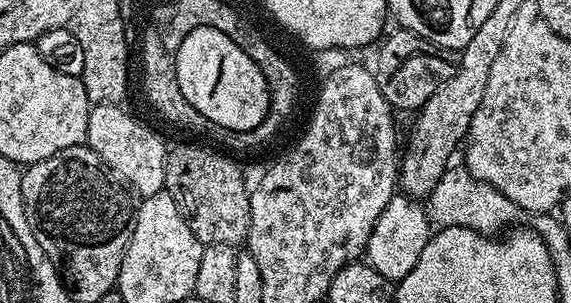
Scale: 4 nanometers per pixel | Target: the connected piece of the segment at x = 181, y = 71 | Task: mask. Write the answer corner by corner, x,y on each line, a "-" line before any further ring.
197,26
175,47
175,72
189,104
207,120
225,129
250,130
269,114
269,89
263,72
248,50
223,32

